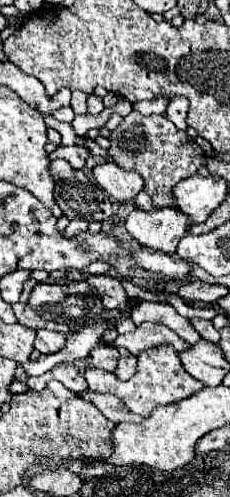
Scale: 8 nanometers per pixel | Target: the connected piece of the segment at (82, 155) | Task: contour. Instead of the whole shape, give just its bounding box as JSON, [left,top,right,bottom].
[49,145,91,169]

